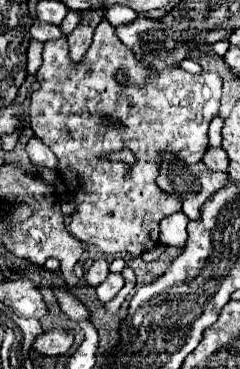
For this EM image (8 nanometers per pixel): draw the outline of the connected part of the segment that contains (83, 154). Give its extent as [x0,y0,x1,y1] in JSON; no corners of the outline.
[31,21,222,257]

